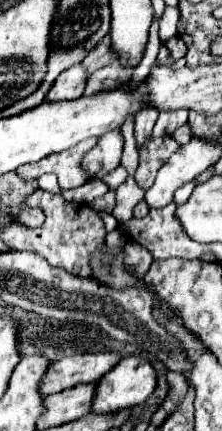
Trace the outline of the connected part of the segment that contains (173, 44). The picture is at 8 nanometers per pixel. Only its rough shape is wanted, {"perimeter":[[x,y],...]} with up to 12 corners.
{"perimeter":[[182,39],[166,41],[172,61],[186,55]]}

